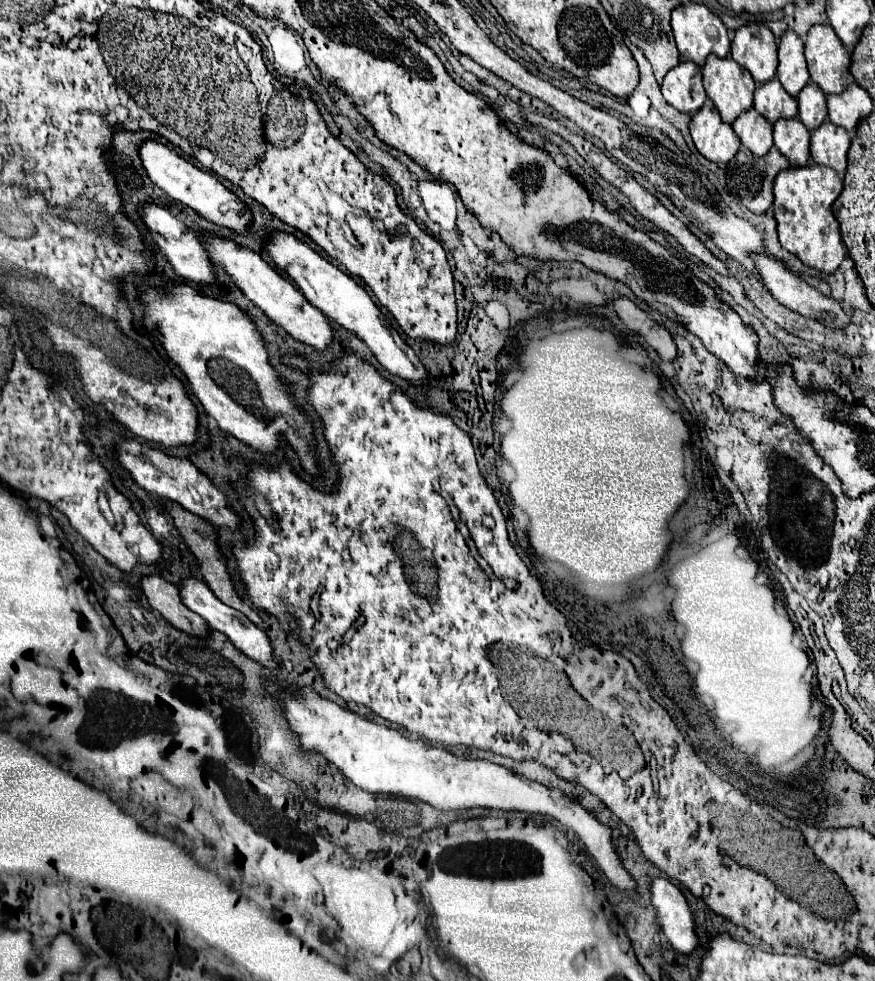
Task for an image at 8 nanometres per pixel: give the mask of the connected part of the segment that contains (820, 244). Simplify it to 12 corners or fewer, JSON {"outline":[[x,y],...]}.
{"outline":[[820,164],[774,180],[782,248],[836,272],[846,258],[832,202],[842,176]]}

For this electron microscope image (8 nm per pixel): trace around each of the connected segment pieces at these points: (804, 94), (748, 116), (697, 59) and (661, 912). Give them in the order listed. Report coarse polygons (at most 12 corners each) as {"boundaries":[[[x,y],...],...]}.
{"boundaries":[[[812,82],[798,94],[808,130],[826,120],[826,94]],[[754,108],[732,122],[742,144],[756,156],[772,148],[772,124]],[[704,4],[672,10],[680,54],[698,66],[730,52],[726,26]],[[650,878],[660,930],[682,954],[698,938],[684,894],[666,878]]]}

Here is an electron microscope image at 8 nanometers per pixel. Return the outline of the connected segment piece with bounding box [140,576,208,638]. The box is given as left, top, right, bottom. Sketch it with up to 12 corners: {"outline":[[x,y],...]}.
{"outline":[[142,576],[150,608],[190,636],[208,634],[204,620],[188,612],[178,588],[160,576]]}

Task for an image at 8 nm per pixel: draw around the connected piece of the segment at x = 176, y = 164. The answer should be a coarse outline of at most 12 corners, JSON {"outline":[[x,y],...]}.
{"outline":[[156,140],[138,156],[148,178],[206,220],[242,232],[244,202]]}

